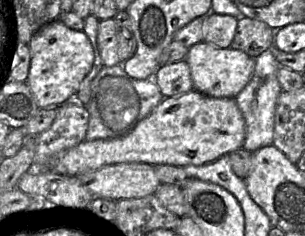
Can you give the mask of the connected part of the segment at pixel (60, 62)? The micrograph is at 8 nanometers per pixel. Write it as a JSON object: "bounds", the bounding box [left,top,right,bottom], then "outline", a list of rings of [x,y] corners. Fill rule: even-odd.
{"bounds":[26,20,94,108],"outline":[[[54,20],[33,35],[28,48],[30,65],[26,83],[38,108],[59,106],[74,99],[94,59],[92,45],[83,30],[73,30],[61,20]]]}

